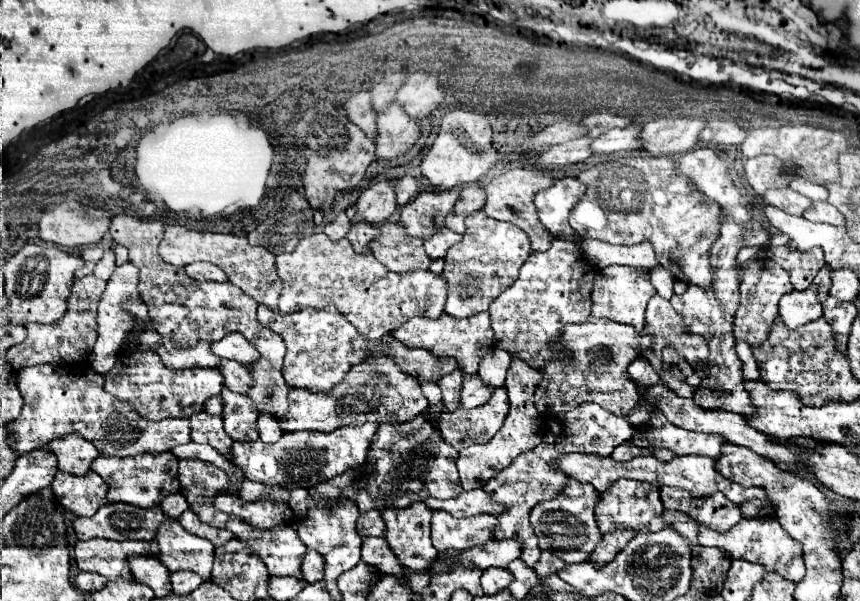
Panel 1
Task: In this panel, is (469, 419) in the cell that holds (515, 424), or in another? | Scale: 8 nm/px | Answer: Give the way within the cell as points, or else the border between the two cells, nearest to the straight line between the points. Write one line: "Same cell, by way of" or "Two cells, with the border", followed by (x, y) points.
Two cells, with the border (460, 451), (472, 445), (486, 444), (501, 430), (510, 408), (508, 392), (504, 387)

